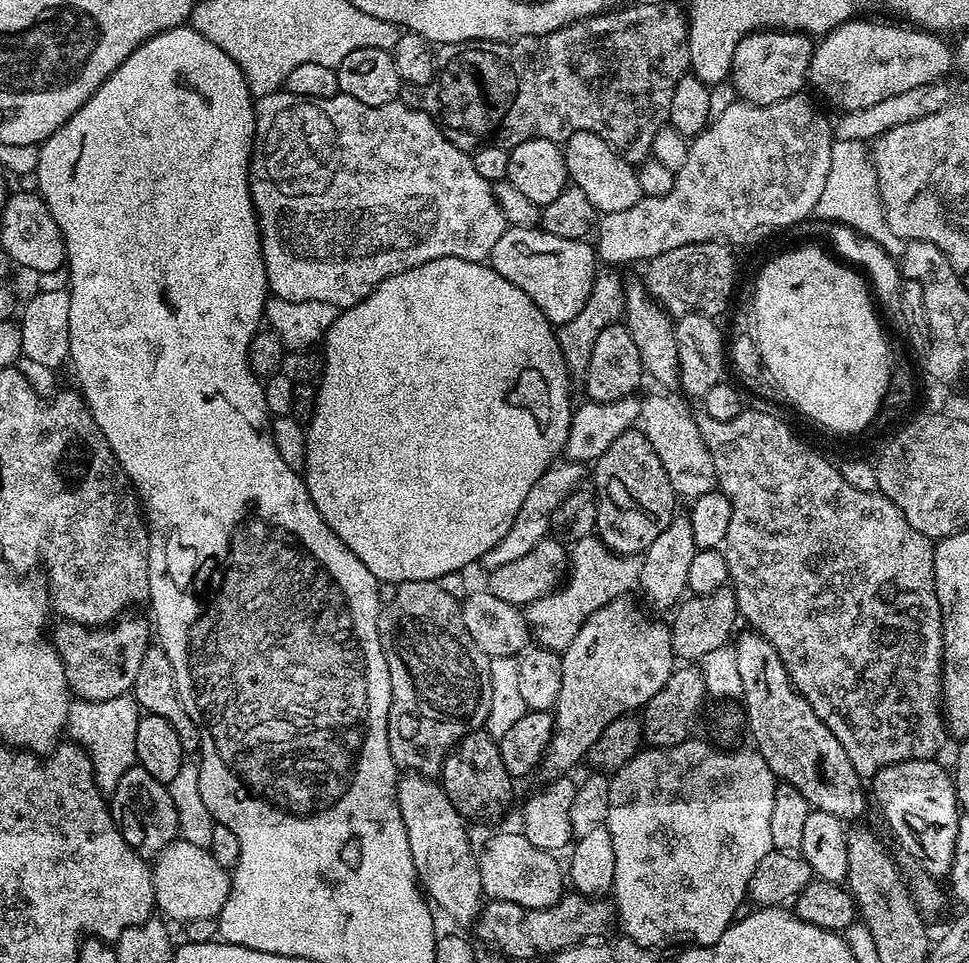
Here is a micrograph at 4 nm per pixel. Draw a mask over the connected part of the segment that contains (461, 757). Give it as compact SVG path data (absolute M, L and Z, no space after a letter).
M481 730L469 732L456 743L440 767L438 783L444 789L446 798L454 802L454 810L458 810L465 821L473 822L472 820L492 820L507 810L508 803L512 800L514 777L502 762L497 737Z

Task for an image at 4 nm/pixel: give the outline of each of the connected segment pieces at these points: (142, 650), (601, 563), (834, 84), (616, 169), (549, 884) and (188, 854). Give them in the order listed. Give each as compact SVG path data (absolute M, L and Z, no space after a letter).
M125 614L119 620L99 628L87 628L85 624L65 619L56 622L60 624L51 625L50 639L60 657L64 659L68 687L73 697L90 702L106 702L110 698L127 696L131 693L134 678L138 678L138 670L142 667L142 658L150 646L151 640L148 639L153 639L154 636L149 621L147 624L142 617L132 615L136 614Z
M599 535L587 536L571 545L566 583L523 609L535 643L541 648L562 650L572 641L574 634L578 634L578 630L586 622L586 618L594 614L594 610L602 610L602 606L606 606L611 600L627 597L631 593L628 591L639 585L641 570L642 559L639 555L612 552Z
M853 18L823 37L813 49L808 82L838 112L866 109L916 86L935 83L952 66L952 52L937 33Z
M576 132L563 141L564 161L568 167L569 181L582 189L586 198L594 202L597 213L607 214L630 210L642 195L637 169L629 164L615 148L608 145L599 132Z
M518 830L500 832L490 837L478 854L479 874L487 899L514 902L523 908L545 908L554 905L564 894L564 874L550 852L538 850Z
M177 838L157 854L150 867L156 908L161 917L169 921L180 920L179 923L185 926L192 919L217 919L222 906L226 906L226 898L232 889L232 878L229 869L214 862L208 849Z

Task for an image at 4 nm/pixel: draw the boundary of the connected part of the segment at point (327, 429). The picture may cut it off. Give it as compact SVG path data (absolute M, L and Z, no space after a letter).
M438 258L434 262L414 266L402 274L394 274L382 281L369 296L362 298L362 302L343 309L337 315L334 326L330 326L330 330L322 341L324 376L316 390L314 418L306 428L308 441L306 442L306 466L302 473L302 479L304 485L310 490L310 498L318 510L318 514L322 514L322 518L328 523L330 530L334 530L334 534L338 534L338 538L342 538L346 547L360 559L362 566L366 566L366 570L370 570L370 574L376 576L377 580L387 582L392 586L406 580L439 581L444 578L440 576L448 576L451 572L456 572L459 568L474 563L475 560L476 563L483 561L484 555L494 546L498 546L498 542L502 542L502 538L506 538L506 530L510 530L510 526L514 526L514 518L518 518L518 510L522 506L522 502L526 502L526 494L530 494L530 486L534 486L534 482L538 482L542 473L557 463L558 457L563 453L564 443L568 441L568 435L570 434L574 411L572 396L568 393L570 373L564 361L564 355L560 349L556 333L557 329L546 318L546 314L542 314L542 310L538 310L538 306L534 306L532 299L526 294L522 294L522 290L518 290L518 286L514 286L506 278L502 278L502 274L495 272L487 263L463 260L462 258Z

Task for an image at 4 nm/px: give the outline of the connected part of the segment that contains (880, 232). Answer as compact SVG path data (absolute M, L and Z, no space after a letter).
M846 140L833 143L830 150L830 174L826 174L826 186L822 190L822 198L818 198L818 206L814 213L815 219L836 221L838 223L850 224L862 235L868 236L874 242L878 243L889 253L889 255L898 258L904 252L905 241L890 230L890 226L884 218L884 203L880 197L880 187L876 177L876 167L872 164L872 157L865 141Z

